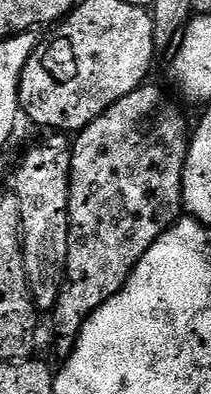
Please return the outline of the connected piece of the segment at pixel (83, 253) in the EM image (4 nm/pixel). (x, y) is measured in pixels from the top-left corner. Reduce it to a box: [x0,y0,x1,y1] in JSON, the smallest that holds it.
[51,83,191,355]

